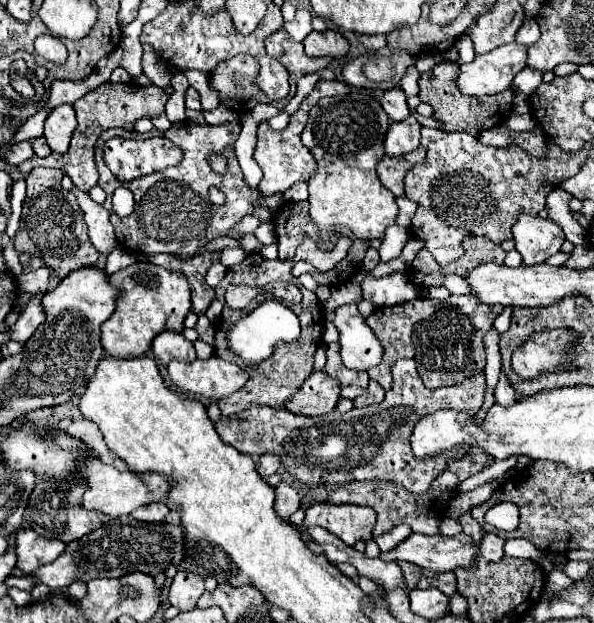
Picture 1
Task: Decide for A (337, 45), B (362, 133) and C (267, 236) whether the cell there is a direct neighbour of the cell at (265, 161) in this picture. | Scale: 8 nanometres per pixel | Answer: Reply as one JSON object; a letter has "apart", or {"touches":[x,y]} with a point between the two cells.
{"A":"apart","B":{"touches":[305,124]},"C":"apart"}

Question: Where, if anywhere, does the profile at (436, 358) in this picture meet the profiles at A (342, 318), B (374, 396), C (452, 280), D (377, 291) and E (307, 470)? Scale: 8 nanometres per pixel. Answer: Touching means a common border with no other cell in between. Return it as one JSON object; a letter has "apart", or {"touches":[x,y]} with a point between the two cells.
{"A":{"touches":[378,340]},"B":{"touches":[378,383]},"C":{"touches":[461,293]},"D":{"touches":[398,303]},"E":{"touches":[421,378]}}

